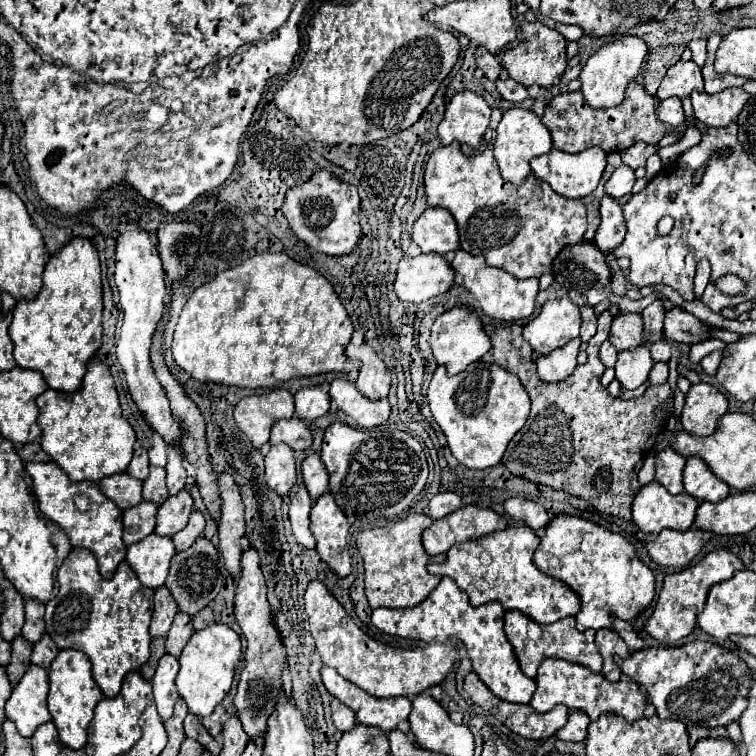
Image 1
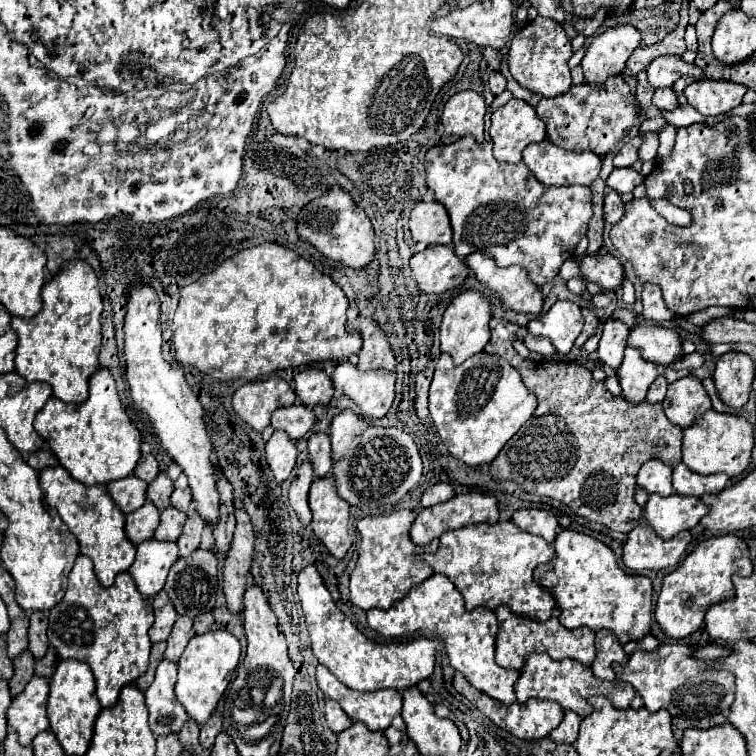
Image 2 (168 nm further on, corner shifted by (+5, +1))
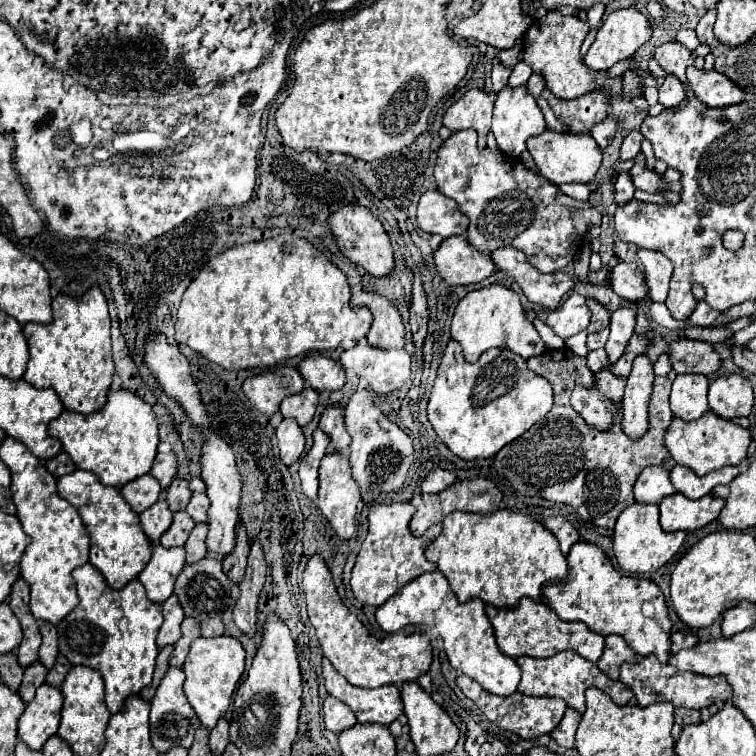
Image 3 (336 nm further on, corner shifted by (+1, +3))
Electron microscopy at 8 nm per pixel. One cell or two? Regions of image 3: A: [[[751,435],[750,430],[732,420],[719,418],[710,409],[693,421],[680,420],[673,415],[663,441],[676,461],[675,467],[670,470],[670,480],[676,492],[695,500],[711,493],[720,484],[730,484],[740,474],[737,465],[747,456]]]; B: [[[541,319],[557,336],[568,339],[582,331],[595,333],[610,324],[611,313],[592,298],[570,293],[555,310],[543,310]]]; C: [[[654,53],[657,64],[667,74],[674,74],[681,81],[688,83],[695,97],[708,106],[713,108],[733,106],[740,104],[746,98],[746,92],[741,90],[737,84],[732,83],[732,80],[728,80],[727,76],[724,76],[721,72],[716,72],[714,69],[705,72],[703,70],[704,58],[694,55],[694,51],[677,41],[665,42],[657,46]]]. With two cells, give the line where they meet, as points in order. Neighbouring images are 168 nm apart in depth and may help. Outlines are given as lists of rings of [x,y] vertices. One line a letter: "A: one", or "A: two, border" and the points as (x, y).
A: two, border (676, 465), (686, 466), (698, 475), (725, 465), (736, 466)
B: two, border (586, 299), (585, 303), (591, 312), (586, 330)
C: two, border (702, 69), (698, 69), (694, 65), (689, 66), (685, 71), (685, 81)

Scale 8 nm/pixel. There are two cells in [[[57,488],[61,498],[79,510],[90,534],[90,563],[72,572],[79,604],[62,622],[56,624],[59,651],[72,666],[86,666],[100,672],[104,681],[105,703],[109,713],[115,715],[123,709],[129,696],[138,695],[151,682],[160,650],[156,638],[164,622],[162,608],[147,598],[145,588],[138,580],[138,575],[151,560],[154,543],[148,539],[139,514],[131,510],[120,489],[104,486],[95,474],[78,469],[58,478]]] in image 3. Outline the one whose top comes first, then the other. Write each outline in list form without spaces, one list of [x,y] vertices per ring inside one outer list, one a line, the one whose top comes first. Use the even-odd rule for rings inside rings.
[[[80,469],[58,478],[57,488],[61,498],[79,510],[90,534],[90,563],[104,576],[109,587],[119,590],[138,579],[151,560],[154,543],[148,539],[139,514],[131,510],[120,489],[104,486],[95,474]]]
[[[91,563],[83,564],[73,570],[74,586],[79,598],[79,604],[62,622],[56,624],[58,647],[72,666],[86,666],[103,677],[105,703],[111,715],[118,714],[123,709],[129,696],[138,695],[153,679],[156,658],[160,648],[156,643],[157,634],[164,622],[161,605],[147,598],[141,581],[131,580],[124,588],[115,590],[107,584],[103,575]]]

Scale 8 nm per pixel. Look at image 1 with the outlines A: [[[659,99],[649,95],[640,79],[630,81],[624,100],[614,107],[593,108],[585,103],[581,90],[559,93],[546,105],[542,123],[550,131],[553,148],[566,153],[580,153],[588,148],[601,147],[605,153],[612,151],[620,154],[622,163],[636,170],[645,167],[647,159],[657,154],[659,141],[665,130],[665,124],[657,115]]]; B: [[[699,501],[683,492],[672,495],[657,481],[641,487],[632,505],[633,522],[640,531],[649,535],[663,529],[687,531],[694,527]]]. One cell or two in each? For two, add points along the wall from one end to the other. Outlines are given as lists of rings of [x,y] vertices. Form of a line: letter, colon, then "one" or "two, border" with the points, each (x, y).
A: two, border (658, 144), (638, 140), (619, 153)
B: one

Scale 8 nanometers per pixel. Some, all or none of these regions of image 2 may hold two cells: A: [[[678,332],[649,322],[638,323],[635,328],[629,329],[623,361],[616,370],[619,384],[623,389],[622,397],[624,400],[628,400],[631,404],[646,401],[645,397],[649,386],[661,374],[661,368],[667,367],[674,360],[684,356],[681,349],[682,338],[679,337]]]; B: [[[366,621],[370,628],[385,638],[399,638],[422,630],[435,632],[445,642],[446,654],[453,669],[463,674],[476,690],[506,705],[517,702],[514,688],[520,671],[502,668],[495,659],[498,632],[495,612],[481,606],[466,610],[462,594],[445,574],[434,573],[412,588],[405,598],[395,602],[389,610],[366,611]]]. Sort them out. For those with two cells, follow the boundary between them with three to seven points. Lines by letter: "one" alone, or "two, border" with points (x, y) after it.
A: two, border (626, 347), (636, 349), (645, 359), (653, 361), (660, 368)
B: one

